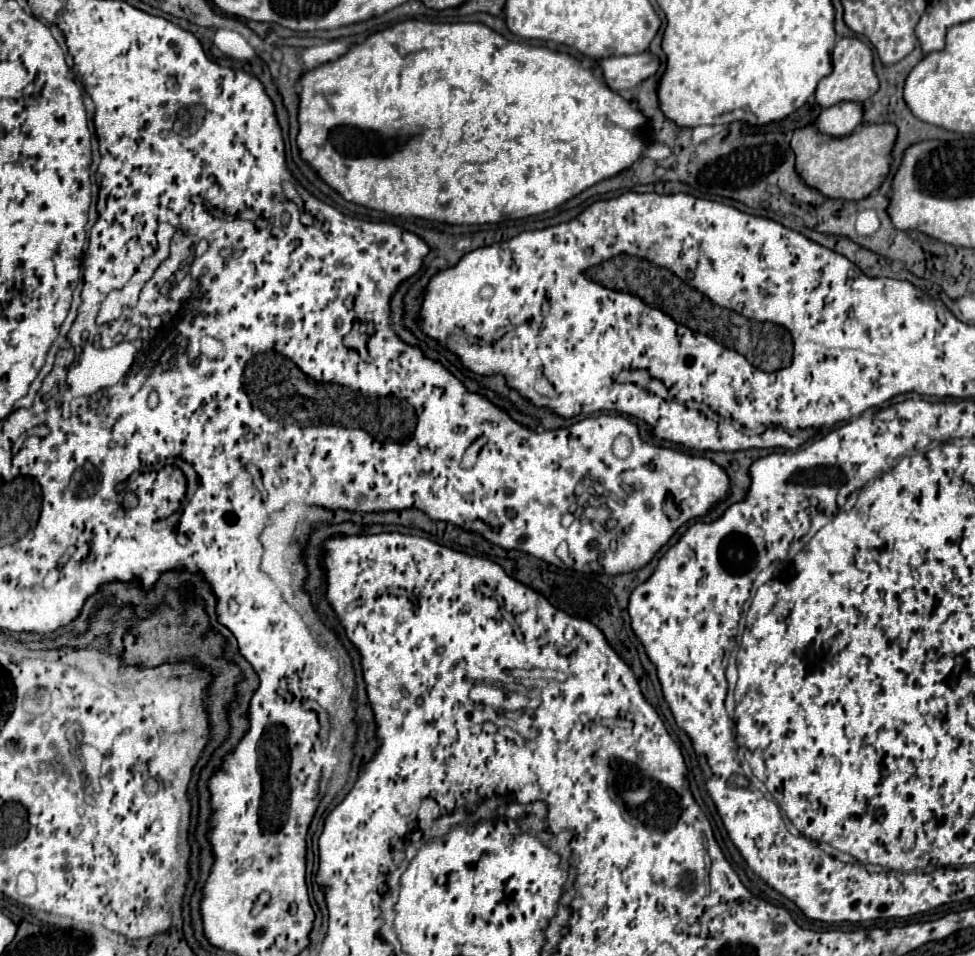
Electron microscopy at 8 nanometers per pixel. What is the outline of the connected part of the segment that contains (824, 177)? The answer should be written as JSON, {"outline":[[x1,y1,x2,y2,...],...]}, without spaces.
{"outline":[[860,124,848,136,824,136,814,126,794,132,790,146,796,154,796,174,808,188,818,190,826,198,862,200,878,190,890,168,890,150,896,140,894,124]]}

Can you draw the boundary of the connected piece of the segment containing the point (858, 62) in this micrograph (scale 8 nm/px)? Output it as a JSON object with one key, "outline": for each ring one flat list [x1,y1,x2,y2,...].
{"outline":[[842,38,832,52,832,74,818,82,814,92,816,102,822,108,830,108,838,102,866,102,878,90,878,78,872,70,872,50,858,38]]}

